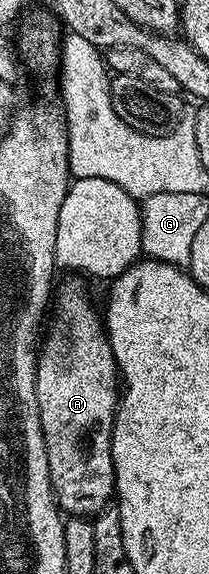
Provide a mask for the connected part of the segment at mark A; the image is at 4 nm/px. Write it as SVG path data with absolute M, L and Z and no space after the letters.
M69 276L61 287L56 287L55 302L57 298L57 315L53 318L53 327L49 330L49 335L45 338L45 343L40 343L37 354L37 403L39 404L39 420L43 428L43 440L47 448L47 464L49 465L49 475L53 485L53 494L57 498L57 504L62 511L69 516L96 516L110 505L115 494L115 483L113 481L113 453L111 444L113 443L113 415L117 413L119 405L119 371L117 362L113 358L113 349L109 343L108 333L103 325L99 310L89 303L89 294L85 291L85 286L80 277Z

